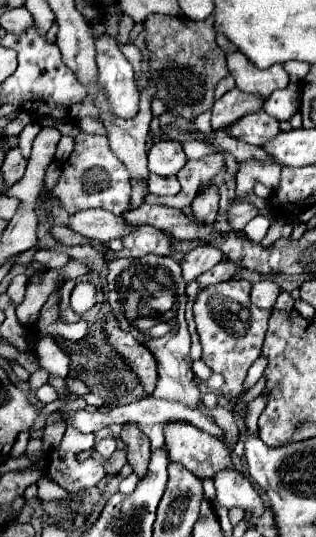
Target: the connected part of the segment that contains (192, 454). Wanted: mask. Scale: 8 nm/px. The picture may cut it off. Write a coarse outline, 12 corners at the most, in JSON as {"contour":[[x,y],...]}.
{"contour":[[166,422],[168,458],[198,478],[232,468],[224,442],[188,422]]}

